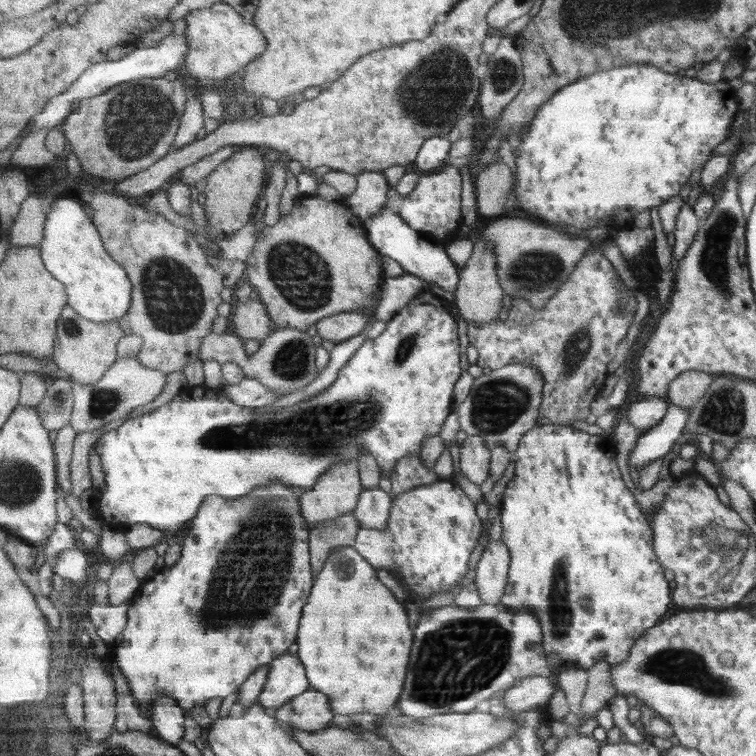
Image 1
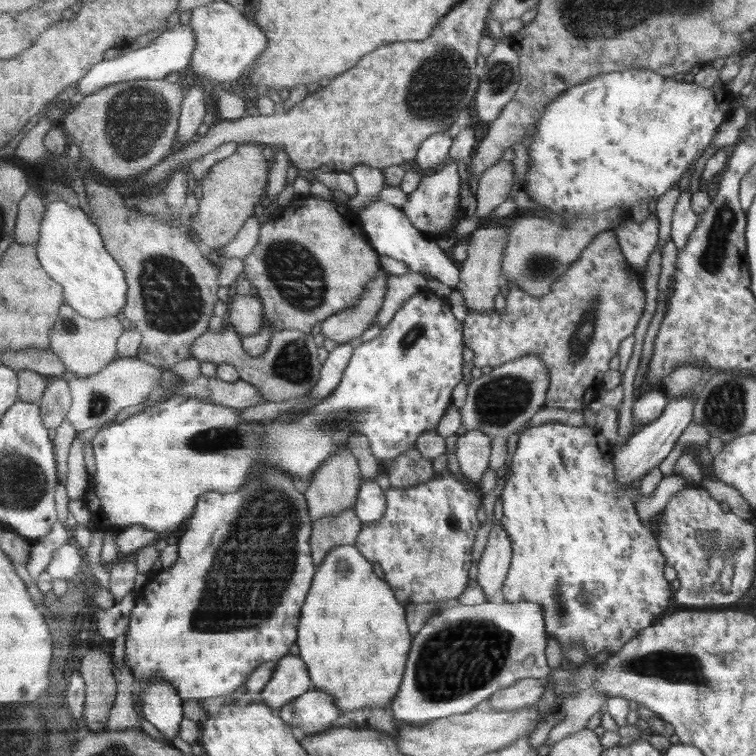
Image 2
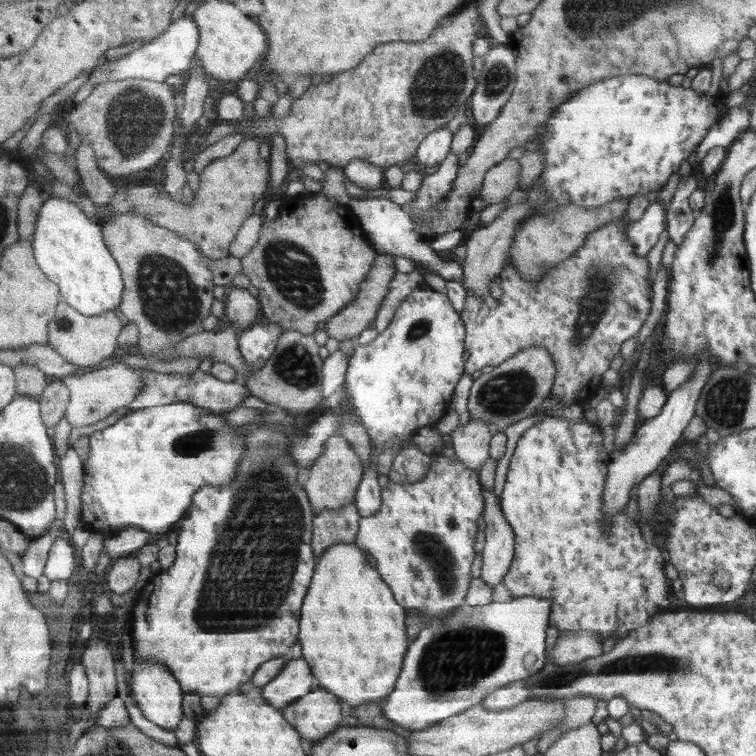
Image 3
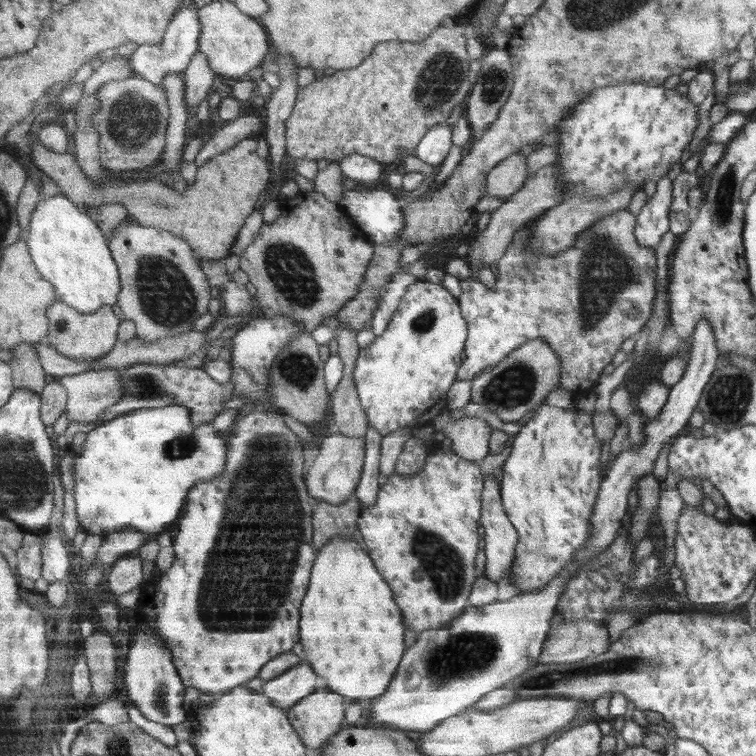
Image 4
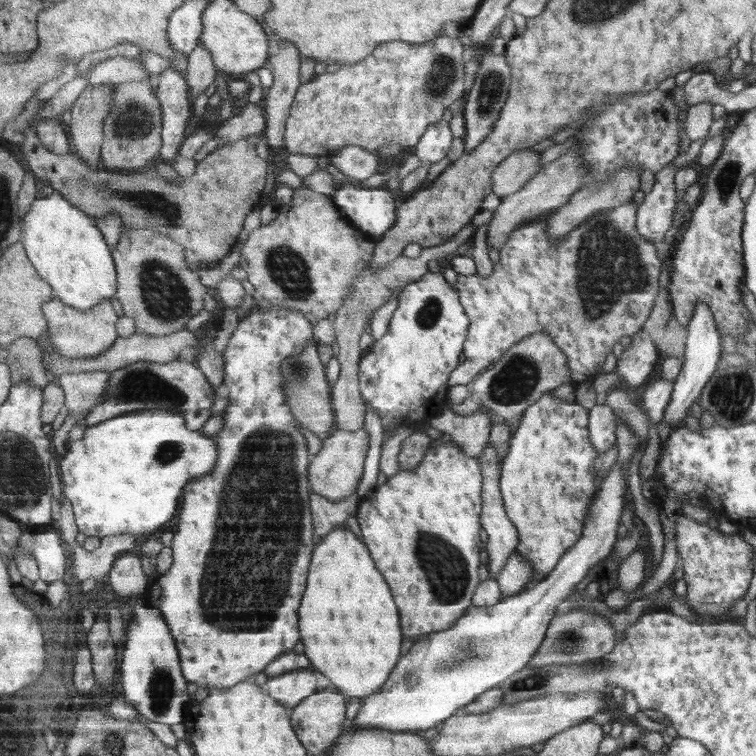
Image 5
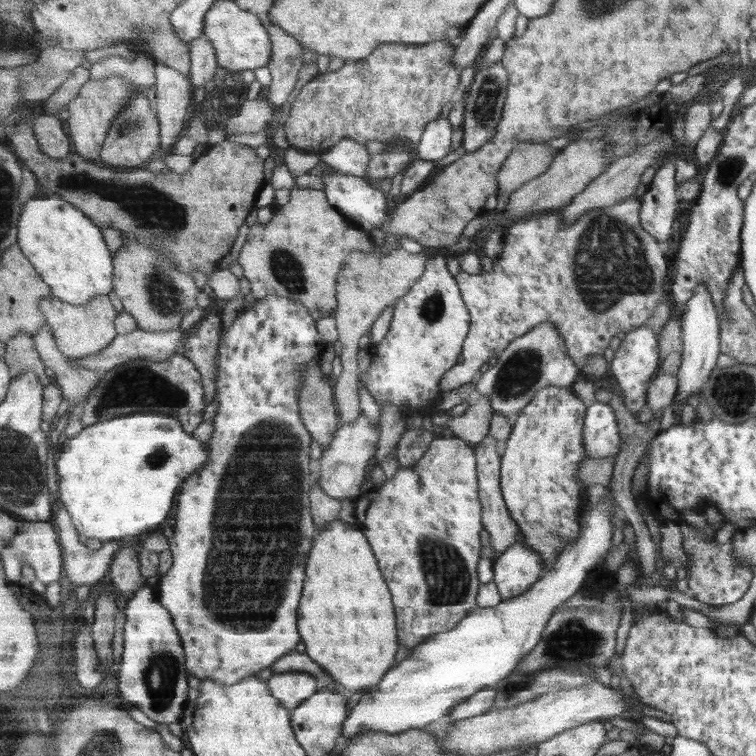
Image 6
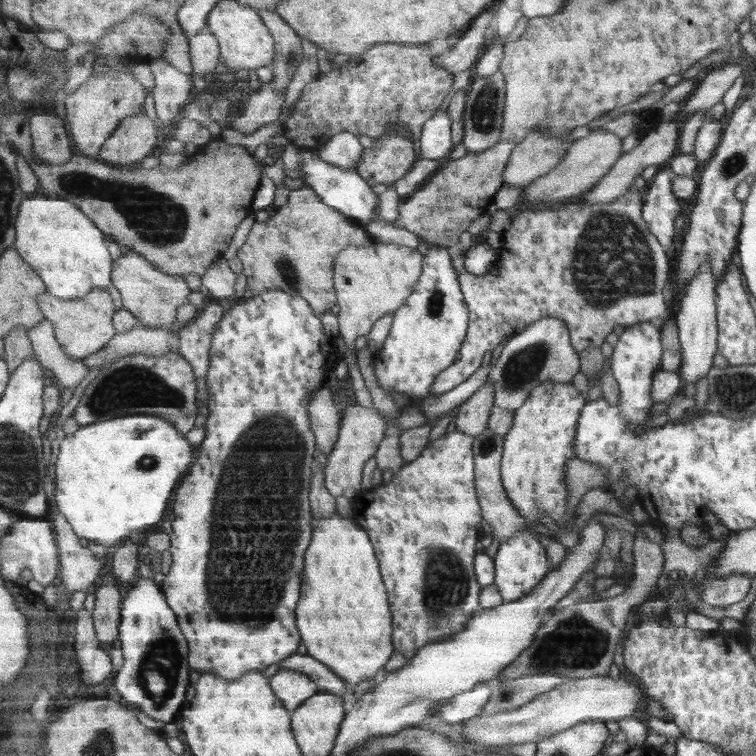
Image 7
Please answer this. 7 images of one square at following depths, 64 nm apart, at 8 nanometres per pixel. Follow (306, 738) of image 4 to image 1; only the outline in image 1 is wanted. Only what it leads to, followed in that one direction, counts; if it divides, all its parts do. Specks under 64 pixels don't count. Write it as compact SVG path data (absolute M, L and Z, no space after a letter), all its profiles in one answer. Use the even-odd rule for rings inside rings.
M314 689L292 698L287 705L272 711L273 715L288 728L315 732L332 726L336 712L331 698Z

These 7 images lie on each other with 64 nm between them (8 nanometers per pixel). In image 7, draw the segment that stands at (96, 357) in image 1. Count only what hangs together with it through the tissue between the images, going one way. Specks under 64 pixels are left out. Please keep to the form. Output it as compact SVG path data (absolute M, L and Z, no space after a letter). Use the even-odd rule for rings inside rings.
M105 288L93 289L79 300L65 300L45 292L40 294L37 302L45 318L54 326L62 349L73 359L83 360L91 357L92 354L103 350L118 334L113 317L116 314L115 304Z

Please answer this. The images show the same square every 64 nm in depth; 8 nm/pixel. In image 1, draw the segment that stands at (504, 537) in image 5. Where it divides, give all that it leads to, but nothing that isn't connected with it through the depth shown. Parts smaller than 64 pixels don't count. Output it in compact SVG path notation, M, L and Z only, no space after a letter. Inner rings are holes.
M492 541L485 545L472 580L483 604L498 604L504 594L509 553L504 542Z

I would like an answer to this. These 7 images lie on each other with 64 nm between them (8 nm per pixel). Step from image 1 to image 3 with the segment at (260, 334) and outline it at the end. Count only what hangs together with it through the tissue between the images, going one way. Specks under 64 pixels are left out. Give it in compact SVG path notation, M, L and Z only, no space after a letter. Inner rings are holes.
M232 283L226 290L225 315L234 322L239 331L251 328L259 320L261 305L258 297L245 288Z

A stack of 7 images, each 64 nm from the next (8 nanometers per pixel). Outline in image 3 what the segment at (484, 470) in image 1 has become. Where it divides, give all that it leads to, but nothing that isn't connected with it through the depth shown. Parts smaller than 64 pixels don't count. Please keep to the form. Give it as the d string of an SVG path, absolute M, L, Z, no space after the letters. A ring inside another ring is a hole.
M480 420L460 422L451 436L455 458L471 470L479 471L480 466L487 460L490 452L492 431Z

